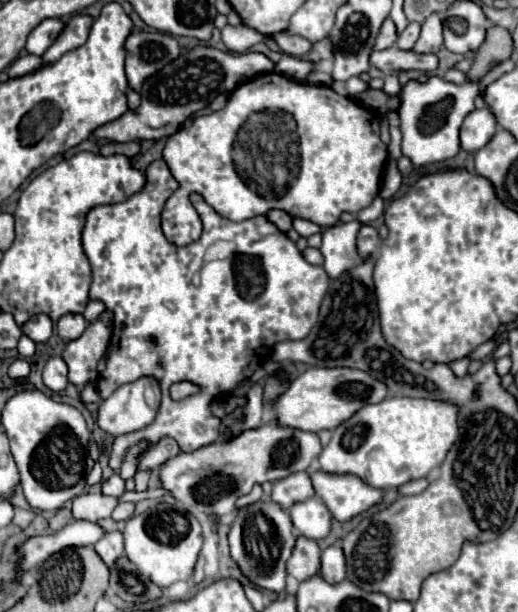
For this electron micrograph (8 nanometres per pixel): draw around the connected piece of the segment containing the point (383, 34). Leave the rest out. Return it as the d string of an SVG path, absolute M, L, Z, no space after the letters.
M388 18L384 24L382 24L382 28L380 28L380 34L378 34L378 38L376 38L376 50L386 50L386 48L390 48L392 44L396 44L396 38L398 38L398 32L396 32L396 24Z

